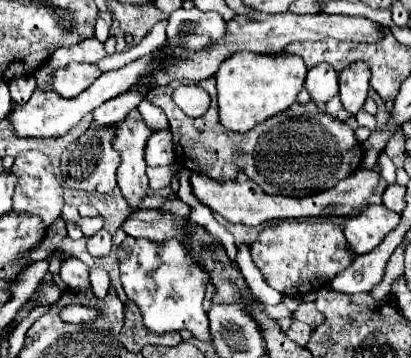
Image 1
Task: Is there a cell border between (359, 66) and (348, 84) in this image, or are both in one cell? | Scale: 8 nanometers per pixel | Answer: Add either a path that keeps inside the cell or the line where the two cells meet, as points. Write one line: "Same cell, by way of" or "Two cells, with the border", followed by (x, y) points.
Same cell, by way of (359, 79)

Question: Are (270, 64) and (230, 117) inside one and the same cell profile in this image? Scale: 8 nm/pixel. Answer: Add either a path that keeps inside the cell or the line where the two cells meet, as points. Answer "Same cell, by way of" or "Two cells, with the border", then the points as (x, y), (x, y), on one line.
Same cell, by way of (247, 90)

